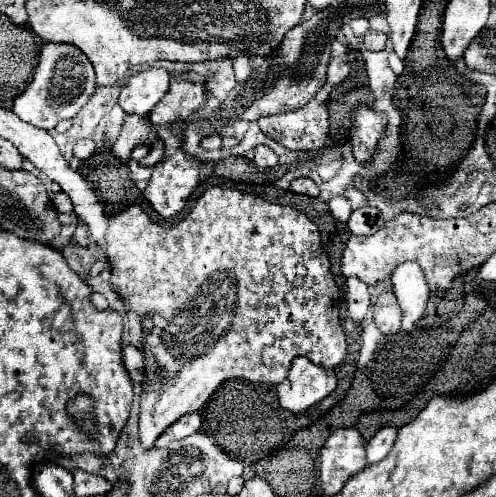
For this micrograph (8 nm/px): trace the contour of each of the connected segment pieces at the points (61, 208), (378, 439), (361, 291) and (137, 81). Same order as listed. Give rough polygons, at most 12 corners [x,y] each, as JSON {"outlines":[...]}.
{"outlines":[[[65,192],[53,196],[57,212],[73,212],[73,204]],[[397,428],[381,430],[367,442],[369,464],[383,460],[393,448]],[[357,276],[346,279],[346,304],[353,320],[363,320],[371,294]],[[165,68],[133,74],[119,94],[125,112],[149,114],[169,90]]]}

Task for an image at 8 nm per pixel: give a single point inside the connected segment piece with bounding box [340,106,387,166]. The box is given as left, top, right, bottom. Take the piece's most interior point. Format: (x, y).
(367, 127)

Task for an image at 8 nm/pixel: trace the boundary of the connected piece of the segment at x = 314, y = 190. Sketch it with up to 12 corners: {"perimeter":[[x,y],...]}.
{"perimeter":[[295,178],[291,190],[295,194],[319,196],[319,188],[311,178]]}

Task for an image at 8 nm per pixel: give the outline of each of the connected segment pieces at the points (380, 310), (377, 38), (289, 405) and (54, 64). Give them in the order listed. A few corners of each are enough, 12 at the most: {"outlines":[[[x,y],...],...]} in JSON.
{"outlines":[[[383,290],[373,318],[383,334],[399,332],[403,310],[395,292]],[[369,30],[365,44],[379,52],[387,44],[387,34]],[[293,360],[277,386],[285,410],[301,414],[335,388],[333,370]],[[43,44],[13,112],[43,130],[73,118],[95,92],[87,56]]]}

